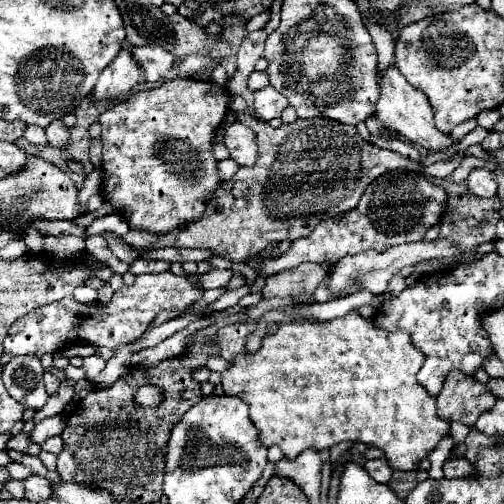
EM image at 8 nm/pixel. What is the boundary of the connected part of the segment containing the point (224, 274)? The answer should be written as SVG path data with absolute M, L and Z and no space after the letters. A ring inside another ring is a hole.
M213 269L198 276L197 286L203 288L204 291L223 287L230 281L233 275L234 272L229 269Z

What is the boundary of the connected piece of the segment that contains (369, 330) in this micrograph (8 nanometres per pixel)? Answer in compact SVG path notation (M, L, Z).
M351 310L345 314L345 318L335 318L335 320L327 320L327 322L309 322L309 320L303 320L303 322L285 322L285 324L279 324L275 332L269 332L265 334L263 342L261 342L261 348L257 352L245 352L245 354L237 354L233 358L233 362L229 364L227 370L223 370L223 378L221 378L221 386L223 386L223 392L227 392L229 396L239 396L241 400L245 400L251 408L249 416L251 416L251 422L255 424L255 428L259 430L259 438L265 446L271 446L271 444L277 444L283 454L287 458L295 458L299 452L303 452L305 448L315 448L315 450L323 450L323 448L331 448L333 444L337 442L343 442L343 440L355 440L355 442L365 442L365 444L371 444L375 448L381 448L387 456L387 462L391 468L395 470L417 470L417 462L423 460L435 446L437 442L449 434L449 424L443 422L437 412L435 412L435 398L431 394L427 394L427 390L417 382L417 372L419 368L423 366L423 360L425 356L411 344L411 338L407 332L403 330L397 330L397 332L389 332L389 330L383 330L383 328L377 328L373 324L373 320L369 318L363 318L357 310Z

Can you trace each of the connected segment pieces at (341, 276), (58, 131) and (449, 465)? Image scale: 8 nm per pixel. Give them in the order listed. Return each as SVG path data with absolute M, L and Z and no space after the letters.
M435 240L435 242L413 242L413 244L401 244L401 246L395 246L395 248L389 248L389 250L383 250L383 252L377 252L377 250L365 250L365 252L359 252L355 256L345 256L337 262L337 266L333 266L333 270L329 272L329 278L327 278L327 288L329 292L333 292L335 296L337 294L343 294L347 292L349 288L357 286L359 290L367 290L367 292L373 292L373 294L383 294L391 276L397 274L403 266L413 266L417 262L427 262L431 258L443 258L443 260L457 260L461 254L459 248L453 248L447 240Z
M53 120L53 122L45 128L45 134L47 134L47 140L49 140L53 146L65 146L67 140L69 140L69 128L67 128L61 120Z
M449 458L445 460L445 466L443 466L443 474L447 478L461 478L461 476L469 476L473 474L473 466L467 458Z

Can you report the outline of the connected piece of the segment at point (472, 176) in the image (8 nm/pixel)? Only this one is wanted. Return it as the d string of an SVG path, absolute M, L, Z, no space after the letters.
M473 168L467 176L469 192L475 196L493 196L497 192L497 180L495 174L487 168Z

